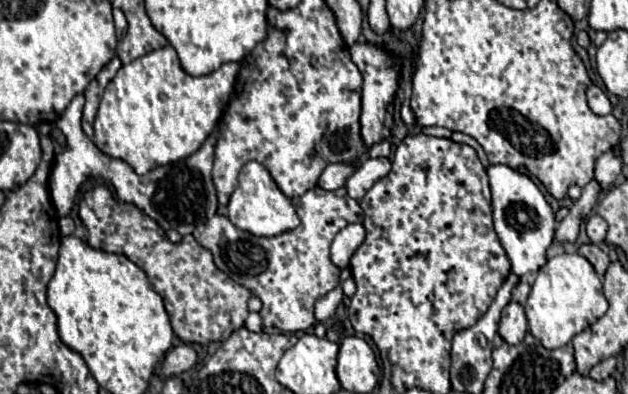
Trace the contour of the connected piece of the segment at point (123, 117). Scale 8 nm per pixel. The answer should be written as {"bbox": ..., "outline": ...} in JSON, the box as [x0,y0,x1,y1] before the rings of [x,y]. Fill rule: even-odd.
{"bbox":[94,45,234,175],"outline":[[[172,45],[122,65],[100,99],[94,121],[96,147],[106,155],[132,165],[138,175],[148,173],[156,165],[190,157],[220,119],[222,109],[234,91],[233,76],[219,70],[202,77],[188,75],[176,63],[176,51]]]}

